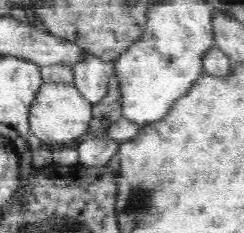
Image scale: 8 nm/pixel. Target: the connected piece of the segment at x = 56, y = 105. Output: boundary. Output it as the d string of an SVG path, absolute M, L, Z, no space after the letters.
M43 83L30 108L30 133L37 136L43 145L76 144L87 137L93 110L93 104L82 95L74 83Z

